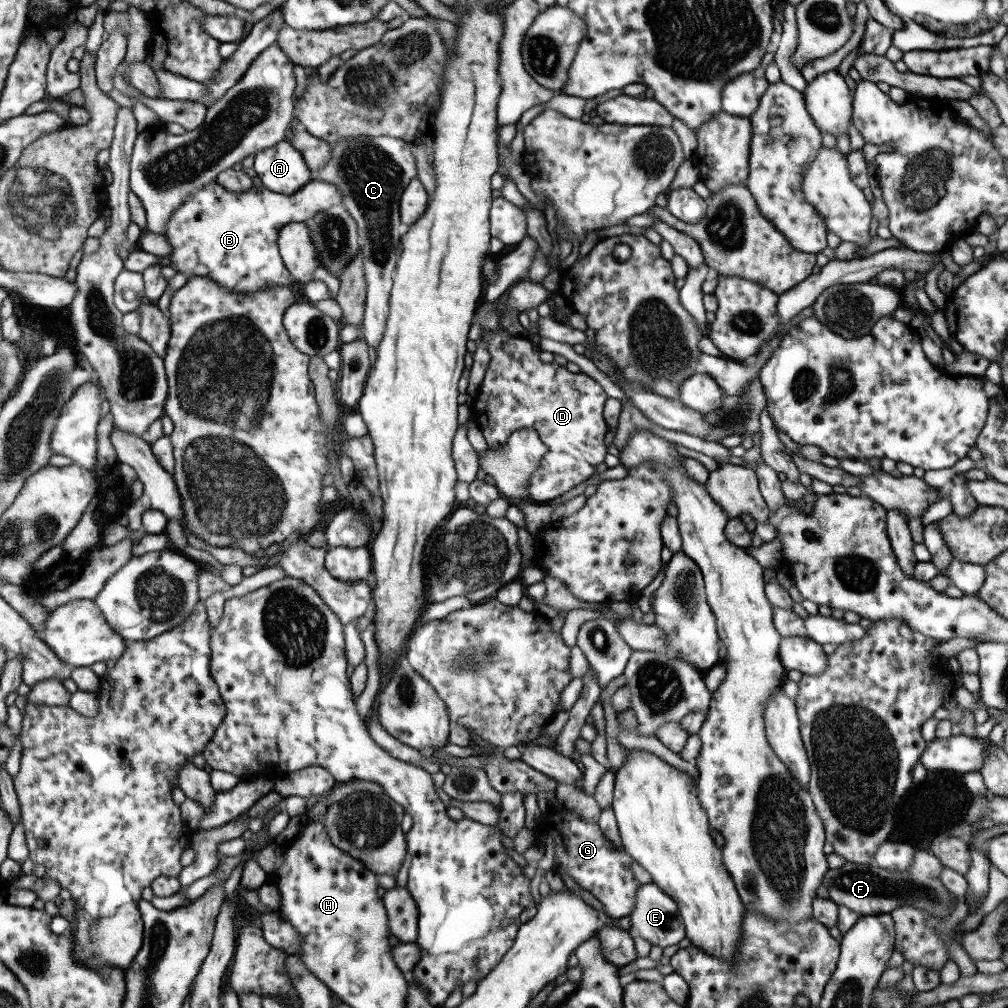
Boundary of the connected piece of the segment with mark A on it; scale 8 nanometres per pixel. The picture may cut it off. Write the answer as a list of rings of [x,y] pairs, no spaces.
[[[287,140],[258,150],[252,168],[265,189],[279,194],[293,194],[311,180],[301,153]]]

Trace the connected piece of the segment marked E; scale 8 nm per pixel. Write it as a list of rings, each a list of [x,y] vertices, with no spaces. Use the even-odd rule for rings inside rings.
[[[638,884],[635,904],[628,914],[629,928],[649,945],[661,947],[677,945],[684,938],[684,927],[677,905],[655,884]]]

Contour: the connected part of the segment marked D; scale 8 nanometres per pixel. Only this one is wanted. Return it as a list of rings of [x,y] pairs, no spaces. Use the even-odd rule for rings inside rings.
[[[519,280],[512,285],[505,301],[505,307],[501,312],[495,307],[496,302],[479,302],[476,307],[472,324],[480,324],[483,328],[480,338],[490,334],[487,340],[487,350],[490,354],[490,361],[485,369],[483,380],[477,388],[476,394],[470,406],[470,417],[472,422],[477,425],[483,435],[487,448],[501,448],[501,444],[508,440],[508,436],[518,429],[531,429],[538,434],[541,444],[545,446],[545,455],[541,457],[538,467],[532,472],[528,480],[528,498],[529,501],[536,504],[544,504],[561,496],[573,486],[587,480],[594,474],[595,467],[604,462],[604,456],[607,454],[607,448],[604,446],[603,439],[608,431],[602,418],[602,409],[606,402],[606,395],[602,388],[594,382],[585,373],[571,373],[565,369],[565,366],[557,365],[554,362],[545,363],[539,358],[541,350],[535,344],[531,344],[529,339],[515,338],[515,335],[508,332],[497,331],[497,321],[502,314],[510,308],[516,308],[523,312],[526,308],[536,308],[539,304],[547,300],[549,291],[539,283],[531,283],[527,280]]]

